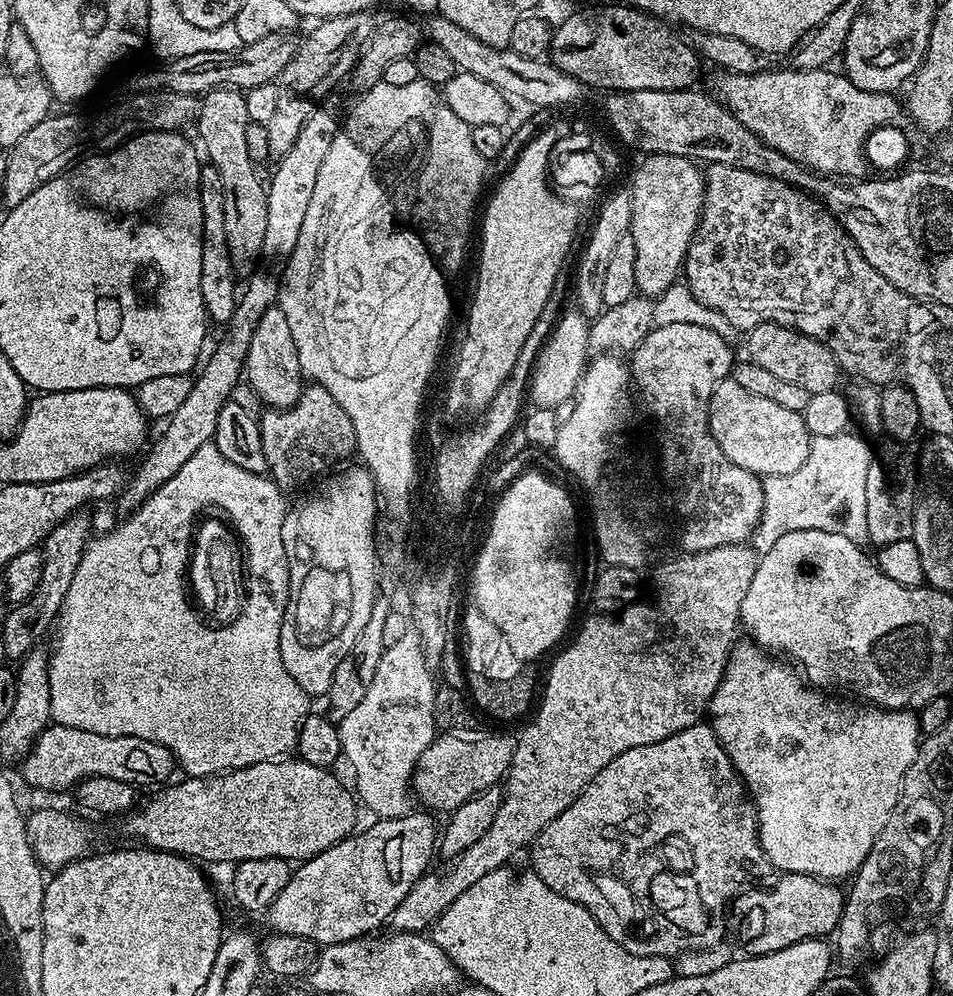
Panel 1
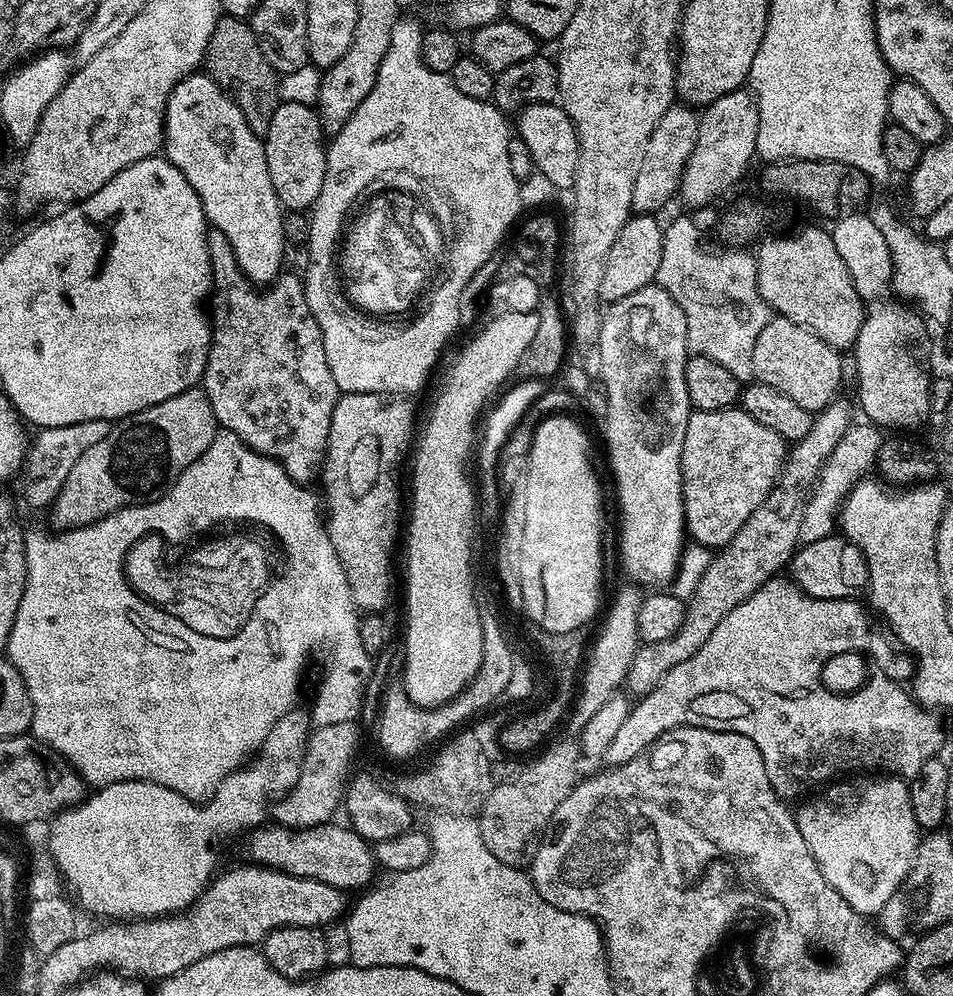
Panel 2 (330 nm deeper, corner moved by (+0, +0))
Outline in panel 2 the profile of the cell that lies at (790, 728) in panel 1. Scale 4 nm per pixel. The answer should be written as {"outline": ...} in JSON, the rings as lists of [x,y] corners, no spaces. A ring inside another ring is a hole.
{"outline":[[[860,774],[855,778],[829,783],[823,792],[824,796],[809,804],[801,803],[801,808],[795,809],[798,830],[802,838],[806,838],[806,846],[829,886],[838,890],[838,894],[842,894],[844,901],[855,912],[869,918],[875,917],[890,897],[901,891],[908,879],[912,859],[916,857],[918,827],[914,810],[911,809],[909,781],[887,774]]]}

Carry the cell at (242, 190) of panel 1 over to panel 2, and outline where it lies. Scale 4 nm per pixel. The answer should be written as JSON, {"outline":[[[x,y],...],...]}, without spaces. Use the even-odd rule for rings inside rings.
{"outline":[[[221,15],[220,21],[214,26],[214,34],[210,34],[203,67],[206,75],[231,95],[254,135],[263,138],[266,130],[270,130],[270,118],[274,118],[274,110],[282,101],[278,74],[270,62],[266,62],[262,46],[258,46],[258,38],[254,38],[252,33],[251,23],[239,16]]]}

